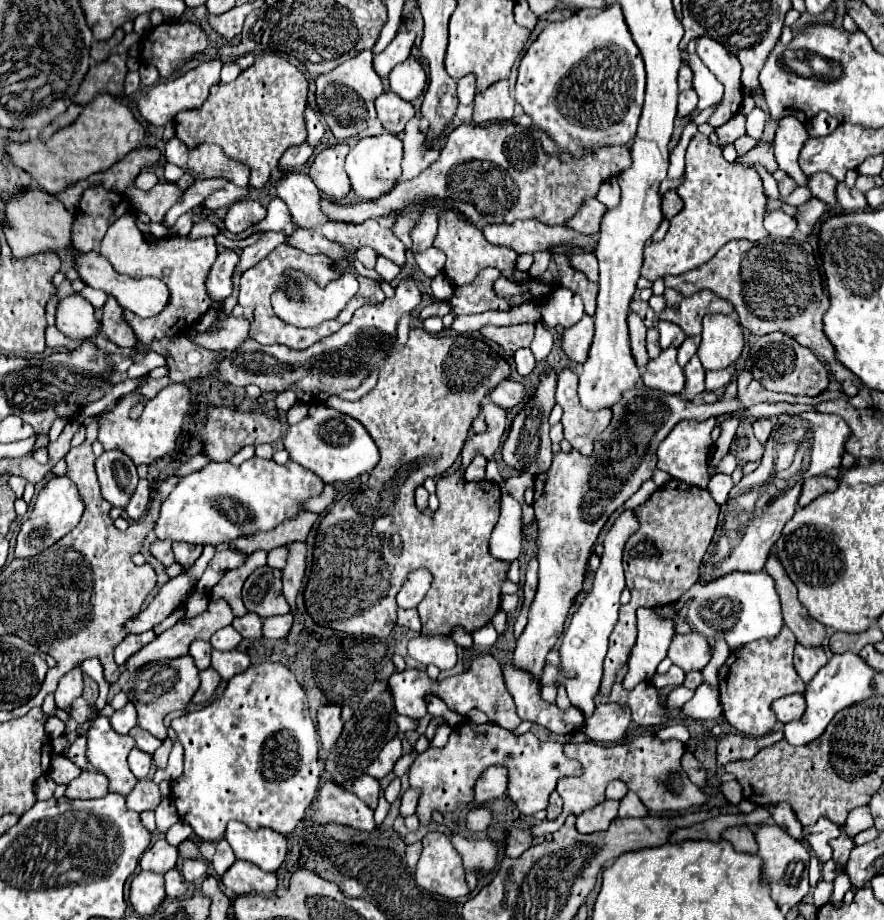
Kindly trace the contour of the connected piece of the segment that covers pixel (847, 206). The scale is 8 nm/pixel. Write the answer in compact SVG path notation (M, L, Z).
M846 183L836 185L836 201L840 209L844 211L866 211L868 209L866 197L854 187L846 187Z

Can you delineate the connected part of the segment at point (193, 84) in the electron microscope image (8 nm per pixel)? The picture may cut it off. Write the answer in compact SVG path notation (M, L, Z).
M212 59L206 63L200 63L194 69L188 69L180 75L174 75L170 79L164 79L160 83L156 83L140 101L138 101L138 111L142 115L142 119L146 119L150 125L156 127L164 127L166 123L174 121L174 117L180 111L188 111L188 109L196 109L204 103L204 99L208 97L208 91L212 85L216 85L220 81L220 69L222 69L224 61L222 59Z

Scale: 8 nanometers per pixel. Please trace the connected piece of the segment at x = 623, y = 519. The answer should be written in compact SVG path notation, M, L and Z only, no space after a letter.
M622 511L612 529L608 531L604 539L604 555L600 561L600 567L594 575L594 585L578 611L572 615L570 627L562 639L560 647L560 661L562 669L568 673L566 677L566 691L568 699L574 707L578 707L584 717L590 717L594 711L594 695L600 689L602 681L602 663L608 651L608 637L618 621L618 609L620 609L620 593L624 591L624 569L622 569L622 551L628 537L638 529L638 521L632 511Z

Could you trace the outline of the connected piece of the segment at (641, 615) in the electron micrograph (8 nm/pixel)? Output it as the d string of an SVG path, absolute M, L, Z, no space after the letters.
M640 607L638 615L638 639L628 657L628 673L622 681L624 689L634 689L638 683L652 679L658 663L666 657L668 645L674 637L672 621L660 619L653 608Z

